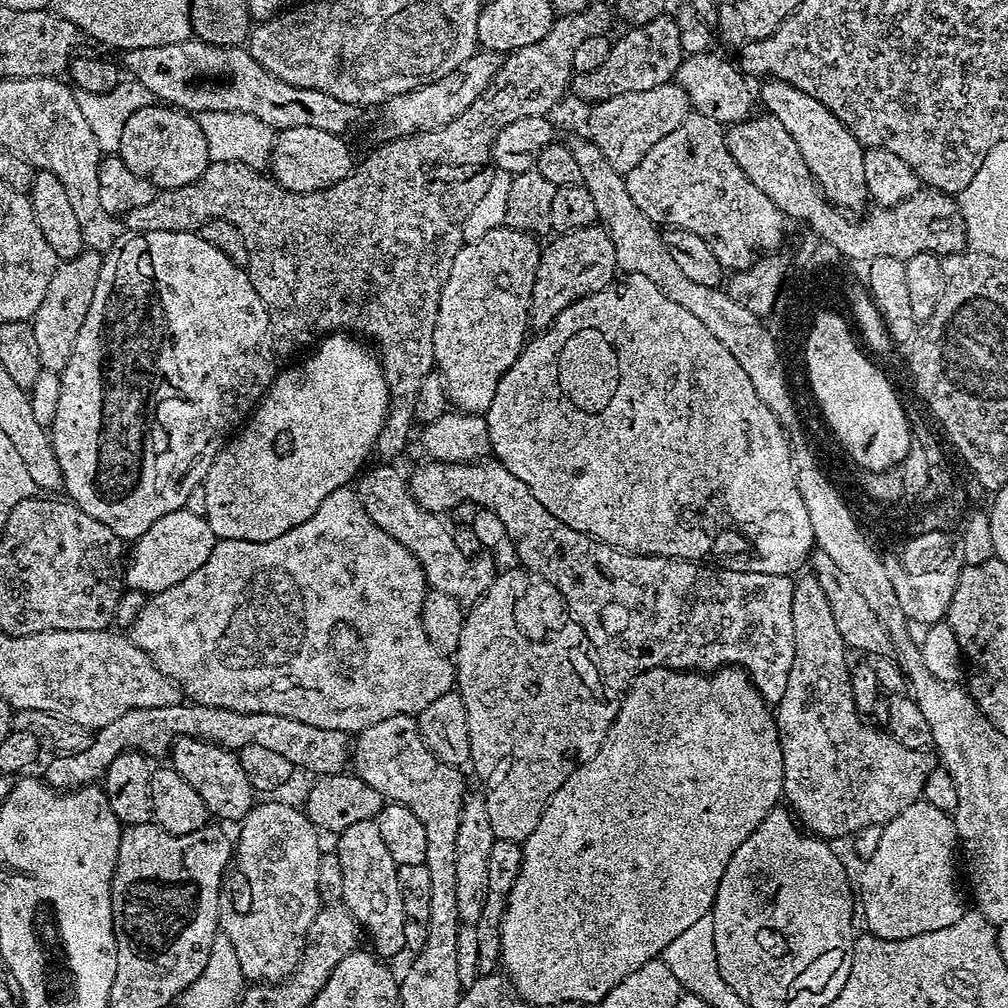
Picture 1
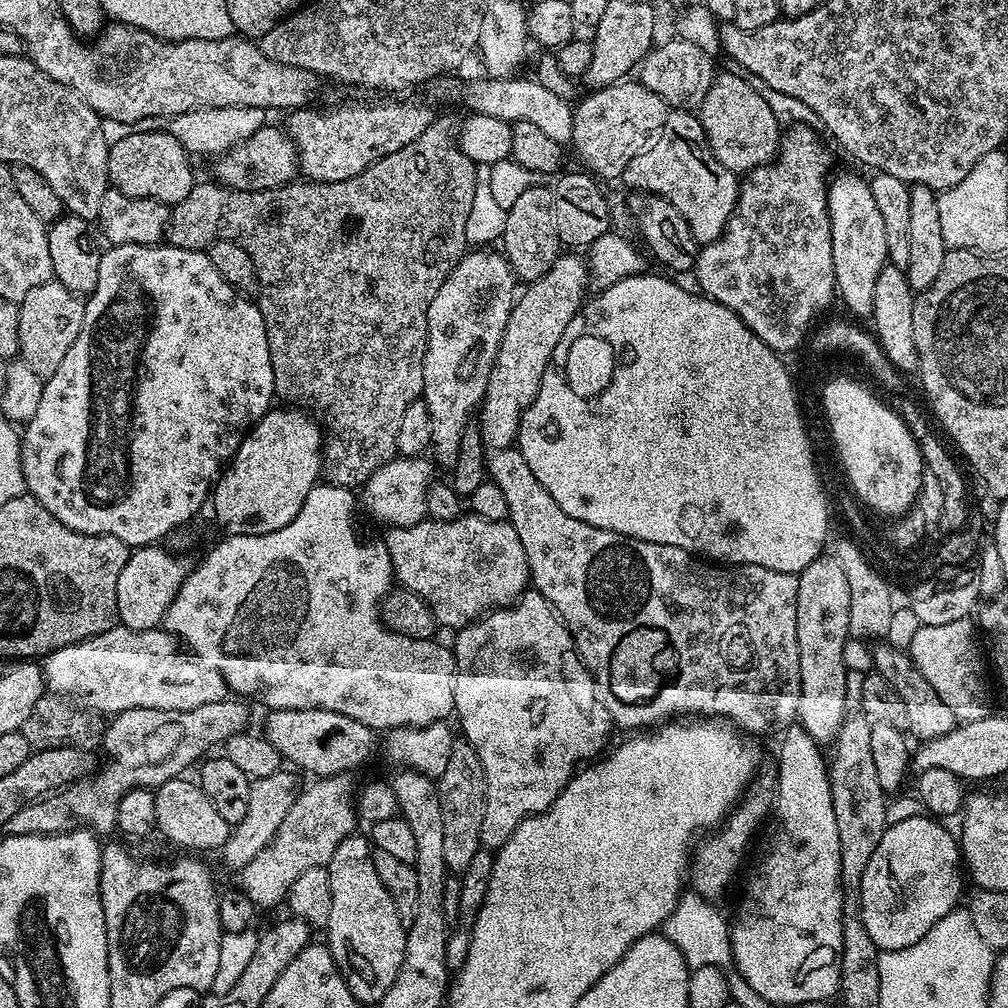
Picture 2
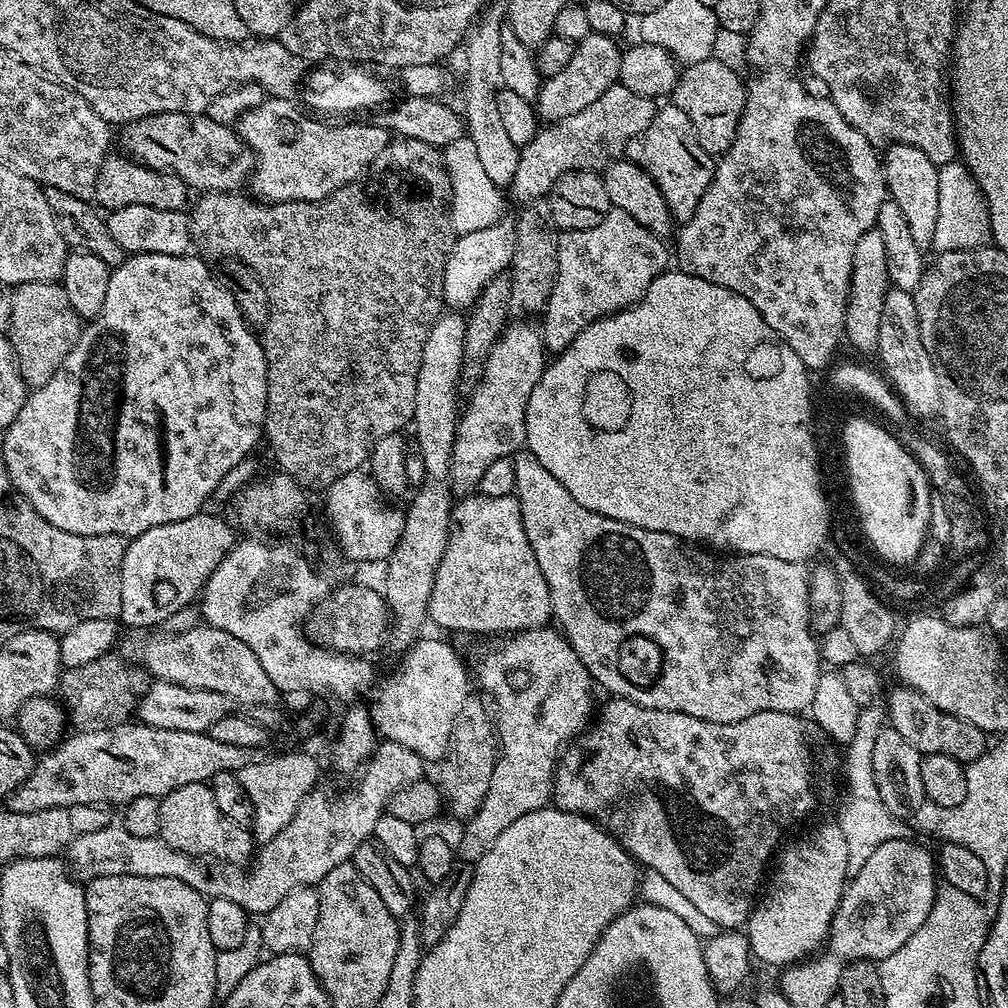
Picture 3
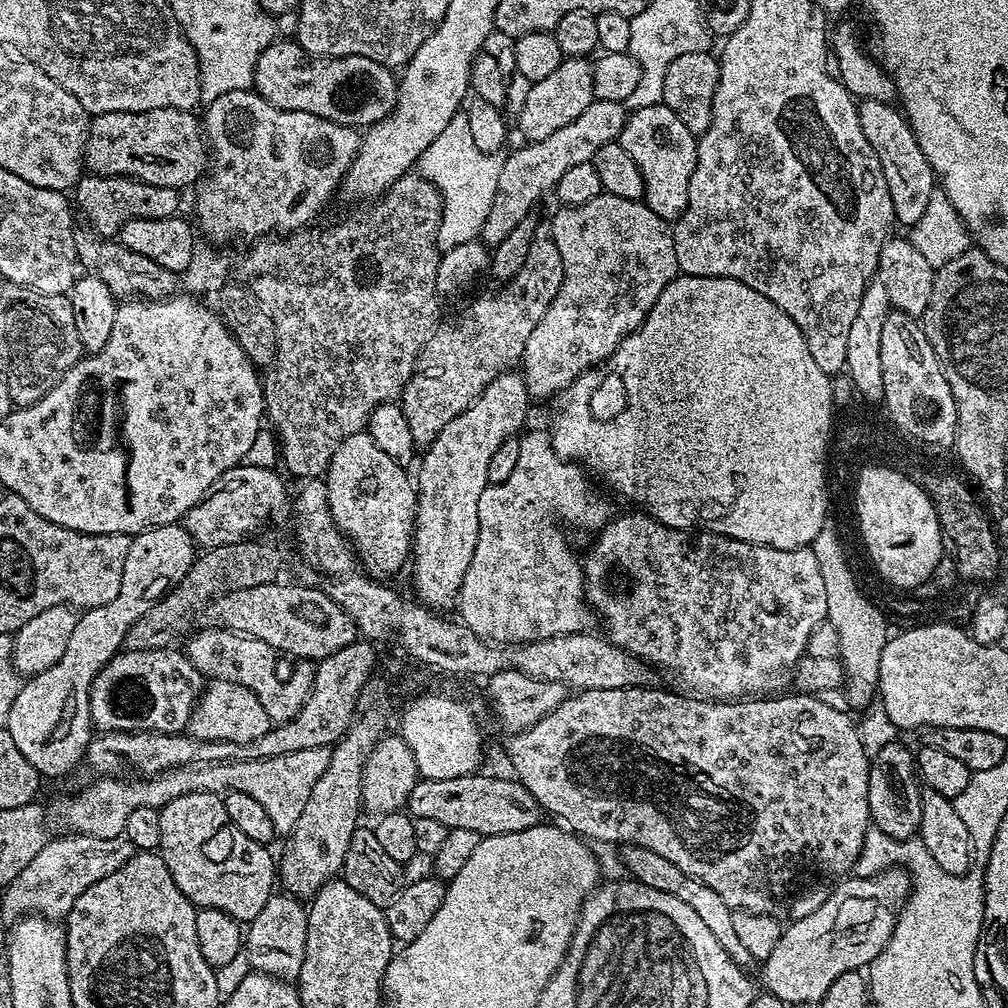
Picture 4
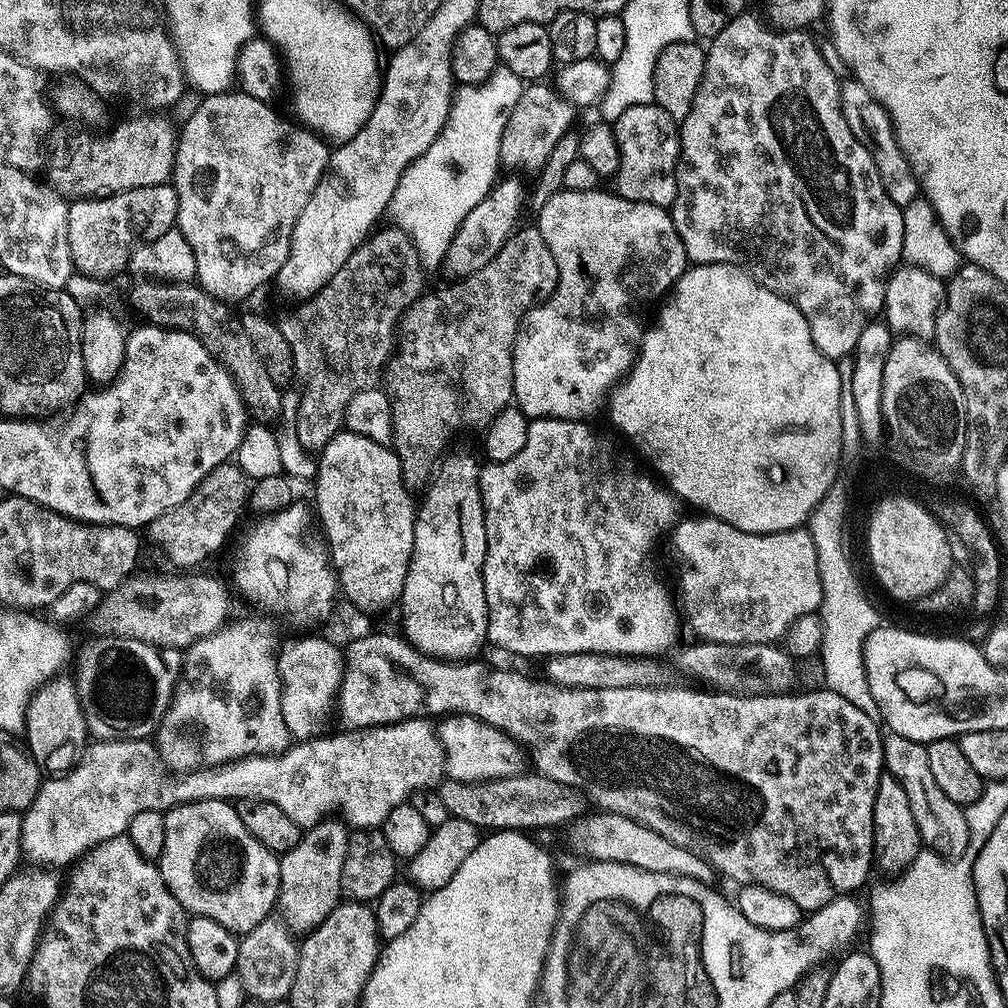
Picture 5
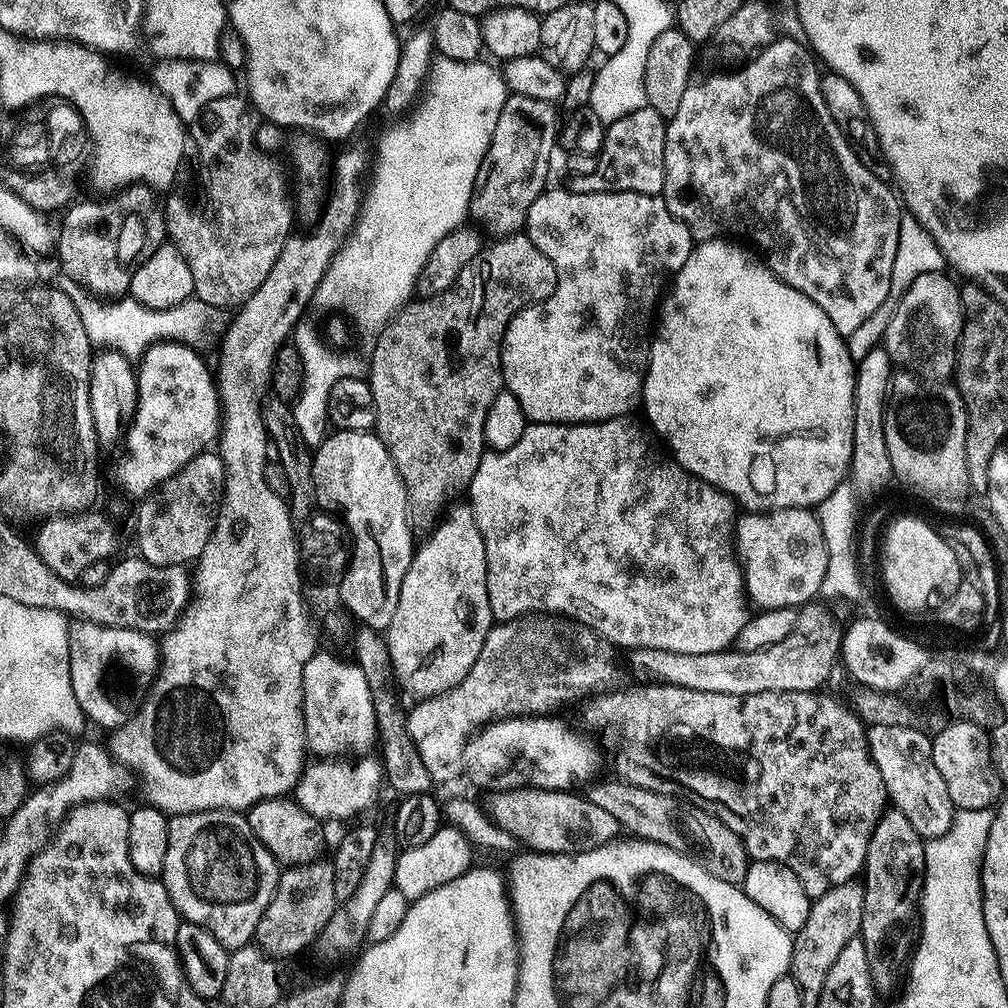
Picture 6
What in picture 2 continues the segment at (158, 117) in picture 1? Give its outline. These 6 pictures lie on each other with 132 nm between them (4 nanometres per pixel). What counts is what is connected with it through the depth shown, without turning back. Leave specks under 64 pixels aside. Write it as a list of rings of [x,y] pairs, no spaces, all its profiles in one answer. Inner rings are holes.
[[[132,130],[129,134],[121,135],[120,139],[111,141],[108,150],[108,182],[111,187],[117,188],[122,194],[126,194],[130,198],[150,198],[157,200],[166,205],[177,204],[182,202],[182,198],[186,198],[186,194],[190,194],[194,177],[192,177],[192,164],[188,149],[182,147],[180,140],[169,132],[136,132],[140,130]]]

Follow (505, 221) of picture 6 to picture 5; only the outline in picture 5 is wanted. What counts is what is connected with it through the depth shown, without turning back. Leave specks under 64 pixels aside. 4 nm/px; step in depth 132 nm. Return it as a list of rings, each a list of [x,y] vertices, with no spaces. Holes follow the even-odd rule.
[[[532,82],[525,87],[524,92],[521,94],[521,96],[518,98],[518,102],[514,106],[514,110],[510,110],[510,118],[506,122],[506,130],[502,130],[502,142],[500,143],[500,163],[503,165],[505,169],[509,168],[509,173],[512,174],[520,174],[516,172],[536,172],[539,170],[540,167],[543,166],[544,163],[547,162],[548,159],[552,156],[552,151],[555,150],[556,147],[560,144],[560,139],[564,136],[564,131],[567,130],[568,127],[572,124],[572,112],[574,113],[573,105],[568,104],[564,99],[558,95],[558,93],[555,92],[555,89],[553,87],[550,87],[547,83],[544,82]]]

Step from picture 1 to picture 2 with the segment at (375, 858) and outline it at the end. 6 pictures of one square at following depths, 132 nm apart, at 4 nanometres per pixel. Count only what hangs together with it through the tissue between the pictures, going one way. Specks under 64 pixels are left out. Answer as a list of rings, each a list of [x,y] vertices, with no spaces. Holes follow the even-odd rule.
[[[353,834],[342,841],[327,864],[330,874],[330,918],[326,925],[326,943],[340,976],[350,994],[362,1006],[379,1005],[386,990],[394,986],[402,958],[406,954],[408,930],[374,870],[374,848],[367,835]]]

